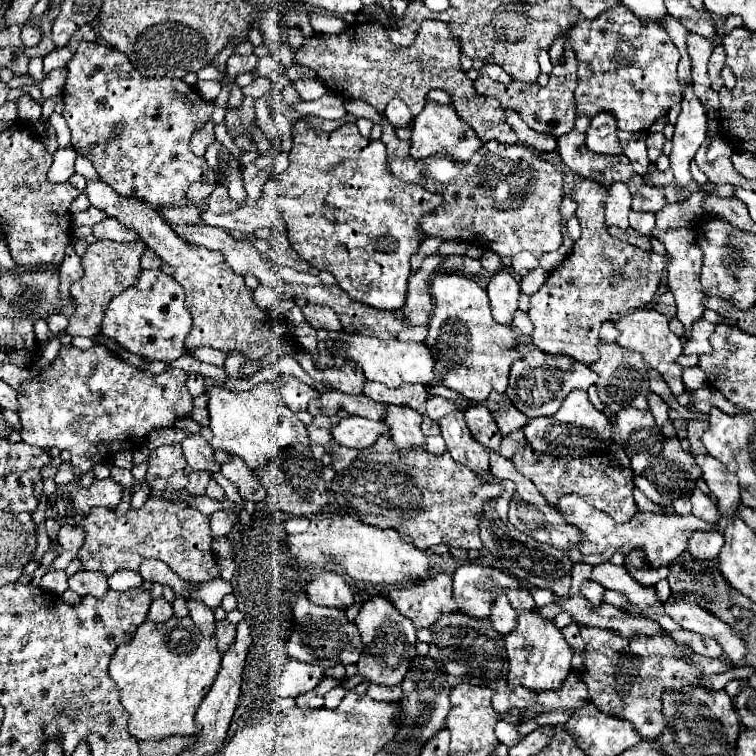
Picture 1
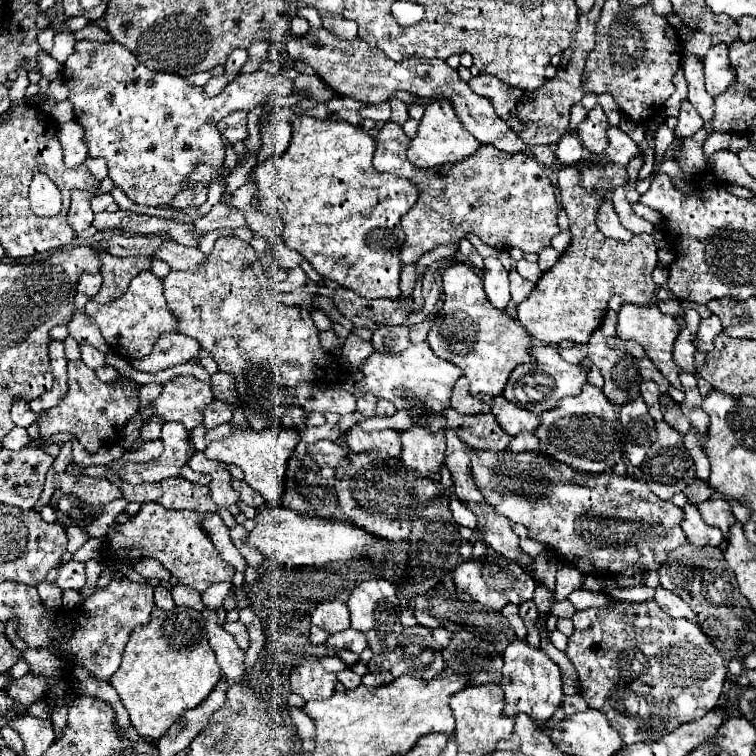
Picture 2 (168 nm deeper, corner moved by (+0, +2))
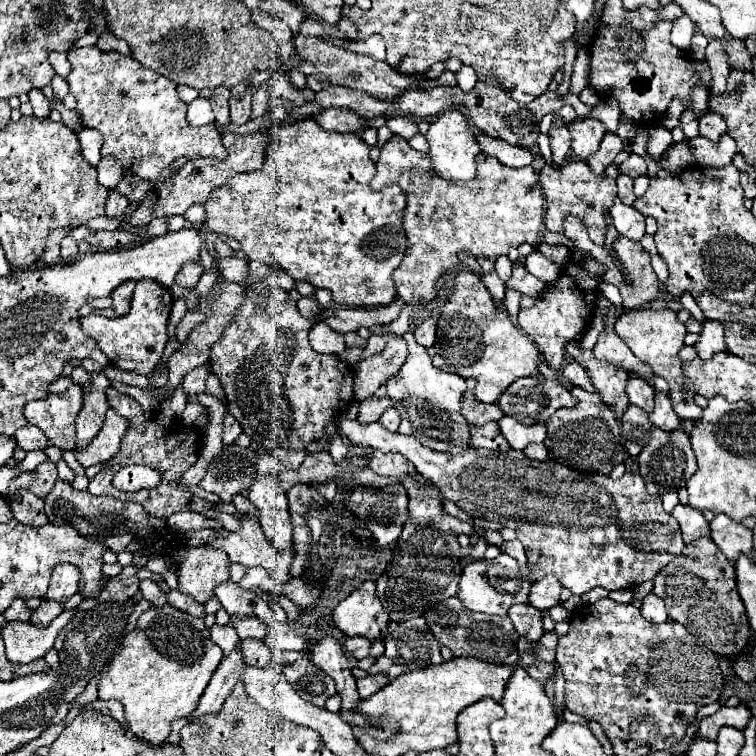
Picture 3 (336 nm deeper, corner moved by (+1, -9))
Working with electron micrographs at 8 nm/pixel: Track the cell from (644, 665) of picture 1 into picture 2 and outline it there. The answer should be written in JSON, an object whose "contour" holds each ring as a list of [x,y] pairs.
{"contour":[[[653,599],[649,601],[615,601],[611,607],[591,607],[577,611],[573,617],[575,631],[567,641],[565,655],[577,669],[579,693],[591,709],[607,715],[609,725],[619,729],[625,745],[659,739],[683,723],[695,721],[717,707],[723,681],[727,675],[725,659],[709,643],[703,629],[689,619],[673,619]]]}

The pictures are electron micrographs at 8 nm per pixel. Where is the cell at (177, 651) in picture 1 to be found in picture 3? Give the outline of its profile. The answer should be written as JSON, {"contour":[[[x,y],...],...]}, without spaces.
{"contour":[[[168,604],[164,608],[152,606],[140,616],[140,624],[124,638],[108,674],[100,678],[98,698],[122,702],[132,732],[152,744],[162,744],[172,730],[172,720],[190,716],[196,710],[220,660],[222,650],[210,640],[202,618],[194,618]]]}

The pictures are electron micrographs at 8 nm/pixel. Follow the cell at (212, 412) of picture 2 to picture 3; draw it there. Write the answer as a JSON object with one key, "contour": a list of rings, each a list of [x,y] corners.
{"contour":[[[226,414],[224,416],[224,428],[222,428],[222,440],[224,444],[234,444],[234,440],[242,434],[242,428],[240,424],[234,420],[234,416]]]}

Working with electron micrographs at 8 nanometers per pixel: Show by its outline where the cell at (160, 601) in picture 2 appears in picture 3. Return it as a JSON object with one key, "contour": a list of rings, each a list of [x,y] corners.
{"contour":[[[142,580],[142,582],[140,582],[140,592],[142,592],[142,596],[144,596],[152,606],[156,606],[156,608],[166,606],[166,594],[158,588],[156,582],[152,582],[152,580]]]}

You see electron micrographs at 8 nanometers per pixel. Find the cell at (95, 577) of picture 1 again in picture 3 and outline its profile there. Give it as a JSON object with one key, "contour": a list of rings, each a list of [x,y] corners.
{"contour":[[[60,564],[52,572],[46,598],[64,604],[70,596],[78,592],[78,582],[80,582],[80,570],[74,568],[74,564]]]}

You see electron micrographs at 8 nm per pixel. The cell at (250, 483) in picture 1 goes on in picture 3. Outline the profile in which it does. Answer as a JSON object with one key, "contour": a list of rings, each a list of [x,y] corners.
{"contour":[[[242,494],[234,496],[232,504],[236,506],[238,512],[244,512],[244,514],[248,514],[248,516],[258,516],[258,510],[256,510],[256,508],[250,504],[250,500],[248,500],[246,496],[242,496]]]}

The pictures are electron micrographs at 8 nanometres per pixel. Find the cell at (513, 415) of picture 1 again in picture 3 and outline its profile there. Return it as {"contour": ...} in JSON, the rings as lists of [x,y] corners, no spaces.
{"contour":[[[502,416],[502,420],[498,420],[498,426],[500,426],[502,436],[506,438],[506,442],[514,450],[524,450],[528,444],[544,442],[544,438],[546,438],[544,424],[526,426],[526,424],[520,424],[518,420],[514,420],[510,416]]]}

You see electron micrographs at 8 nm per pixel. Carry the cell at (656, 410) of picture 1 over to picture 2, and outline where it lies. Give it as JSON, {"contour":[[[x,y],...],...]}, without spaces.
{"contour":[[[641,381],[639,383],[639,391],[641,391],[643,401],[649,407],[649,415],[655,421],[661,421],[663,415],[661,415],[661,405],[659,405],[659,389],[657,389],[657,383],[655,381]]]}

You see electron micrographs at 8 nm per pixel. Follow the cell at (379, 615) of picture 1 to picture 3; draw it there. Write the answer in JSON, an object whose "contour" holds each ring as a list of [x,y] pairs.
{"contour":[[[362,582],[348,598],[334,608],[334,624],[346,636],[362,636],[370,642],[386,638],[390,616],[376,596],[374,582]]]}

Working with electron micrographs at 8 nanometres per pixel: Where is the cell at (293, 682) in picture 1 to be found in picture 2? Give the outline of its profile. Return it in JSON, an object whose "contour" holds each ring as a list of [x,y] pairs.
{"contour":[[[323,657],[323,659],[319,659],[319,661],[321,661],[321,665],[323,665],[327,671],[333,671],[333,673],[339,673],[339,671],[347,669],[347,665],[345,665],[339,657]]]}

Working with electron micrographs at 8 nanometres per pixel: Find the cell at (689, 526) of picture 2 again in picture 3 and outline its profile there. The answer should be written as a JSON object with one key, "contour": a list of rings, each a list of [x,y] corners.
{"contour":[[[678,504],[674,510],[672,510],[672,516],[676,518],[676,514],[686,514],[684,518],[680,518],[680,530],[682,530],[682,540],[684,544],[692,544],[694,540],[700,540],[704,536],[710,536],[710,530],[708,530],[708,522],[706,518],[702,516],[700,510],[694,510],[690,506],[682,506]]]}

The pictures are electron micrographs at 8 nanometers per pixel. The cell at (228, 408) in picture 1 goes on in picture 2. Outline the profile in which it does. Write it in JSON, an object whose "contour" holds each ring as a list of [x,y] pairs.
{"contour":[[[235,429],[231,435],[223,441],[213,441],[207,447],[207,455],[211,459],[235,463],[245,473],[245,483],[261,493],[267,503],[281,505],[283,503],[283,491],[285,491],[285,471],[287,461],[291,457],[293,447],[299,443],[299,435],[295,429],[267,429],[267,431],[251,431],[251,429]]]}

